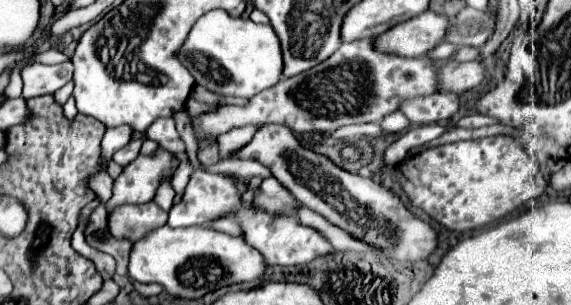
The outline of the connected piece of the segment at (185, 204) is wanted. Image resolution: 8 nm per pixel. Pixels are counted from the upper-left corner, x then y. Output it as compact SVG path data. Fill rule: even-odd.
M194 162L194 172L190 176L190 182L186 186L186 192L178 204L172 206L168 214L168 226L208 226L210 222L234 214L232 210L240 210L244 204L242 195L238 195L236 185L227 174L208 172L200 168L198 162Z

